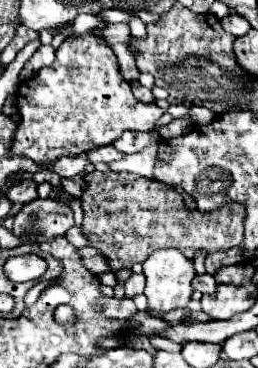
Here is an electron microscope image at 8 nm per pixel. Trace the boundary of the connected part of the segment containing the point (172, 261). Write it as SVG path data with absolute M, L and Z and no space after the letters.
M158 249L144 261L144 275L146 275L146 289L144 295L148 299L150 313L170 313L174 309L186 307L192 297L192 279L196 277L194 265L186 259L178 249Z

